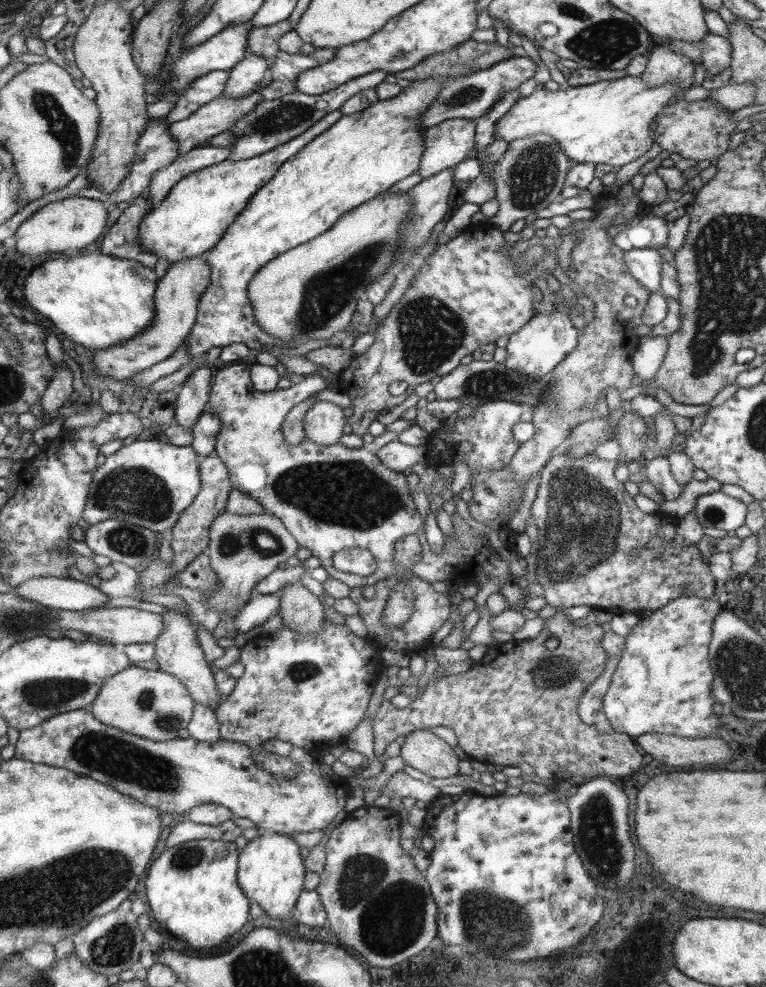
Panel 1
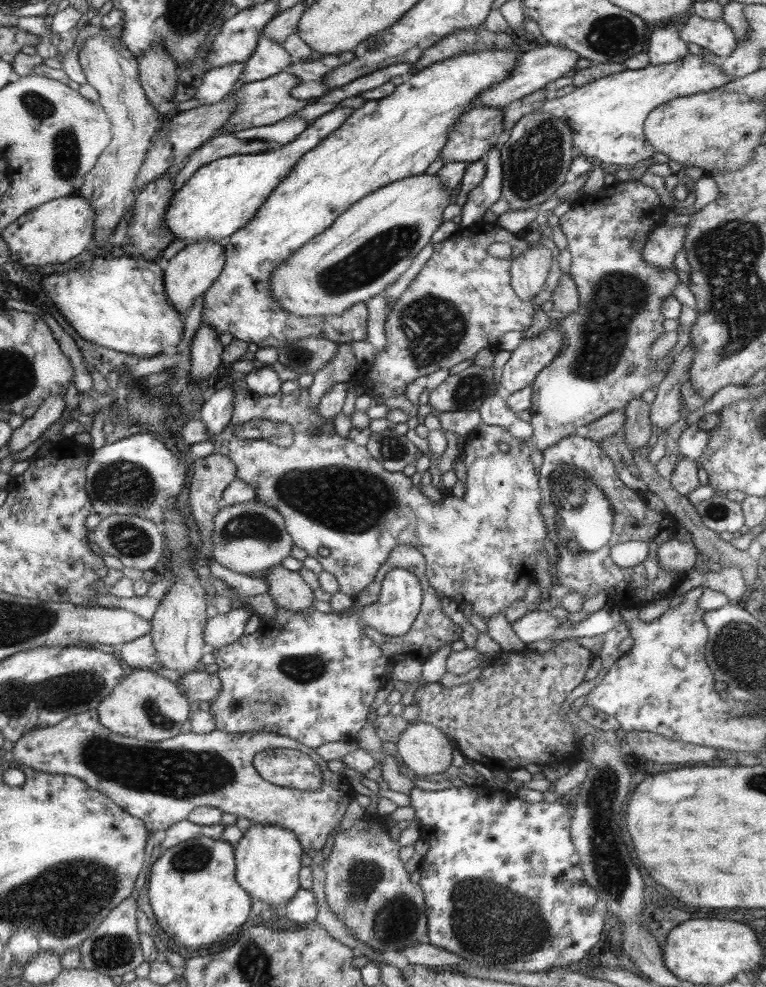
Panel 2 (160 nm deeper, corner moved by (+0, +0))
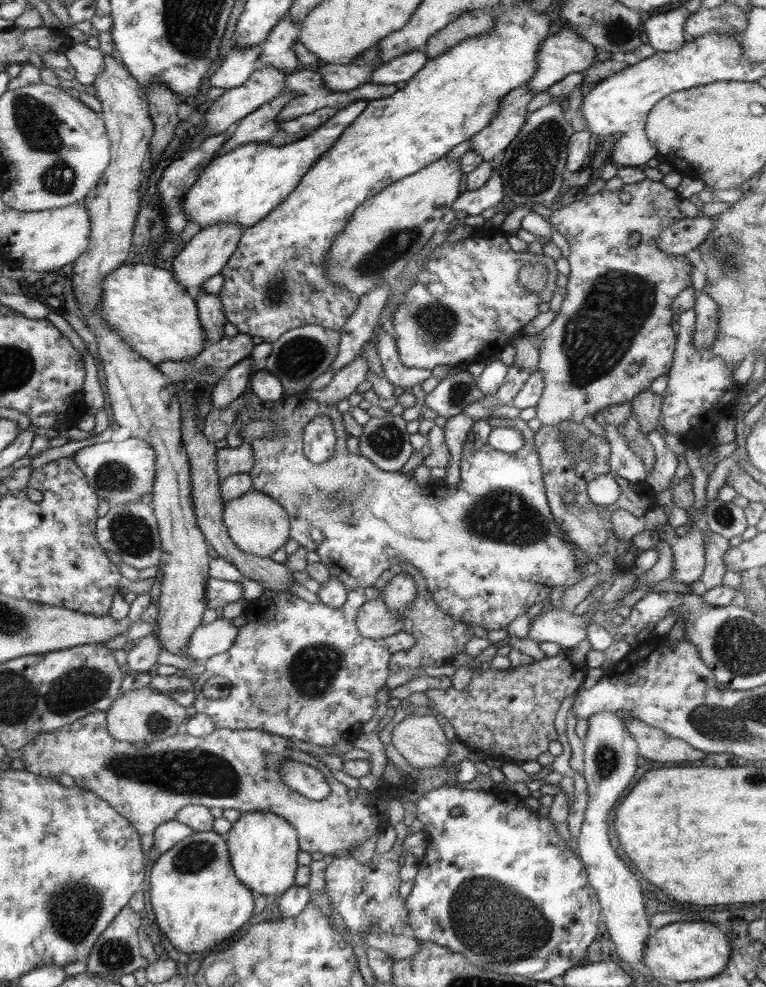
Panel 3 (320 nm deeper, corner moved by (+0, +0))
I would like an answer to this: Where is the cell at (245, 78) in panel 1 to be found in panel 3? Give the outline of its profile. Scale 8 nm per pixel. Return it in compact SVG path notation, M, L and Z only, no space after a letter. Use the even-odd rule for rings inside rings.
M288 14L283 18L282 21L279 22L278 25L275 26L274 29L271 30L270 36L267 38L266 42L259 44L261 53L260 53L260 62L264 67L274 67L280 70L294 72L296 69L302 67L301 62L297 59L297 54L295 48L295 42L298 41L296 34L298 34L298 23Z

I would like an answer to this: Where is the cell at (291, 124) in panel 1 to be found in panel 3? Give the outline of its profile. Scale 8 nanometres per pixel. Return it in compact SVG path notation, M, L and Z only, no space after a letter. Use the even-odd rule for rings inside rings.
M414 49L382 63L372 73L369 82L385 85L408 82L426 64L427 59L424 51Z

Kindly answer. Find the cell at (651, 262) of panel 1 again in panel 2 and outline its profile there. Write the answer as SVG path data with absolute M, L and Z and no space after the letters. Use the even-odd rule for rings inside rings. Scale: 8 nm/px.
M664 224L649 234L642 249L642 259L657 269L673 268L676 254L684 249L686 227L670 228Z

